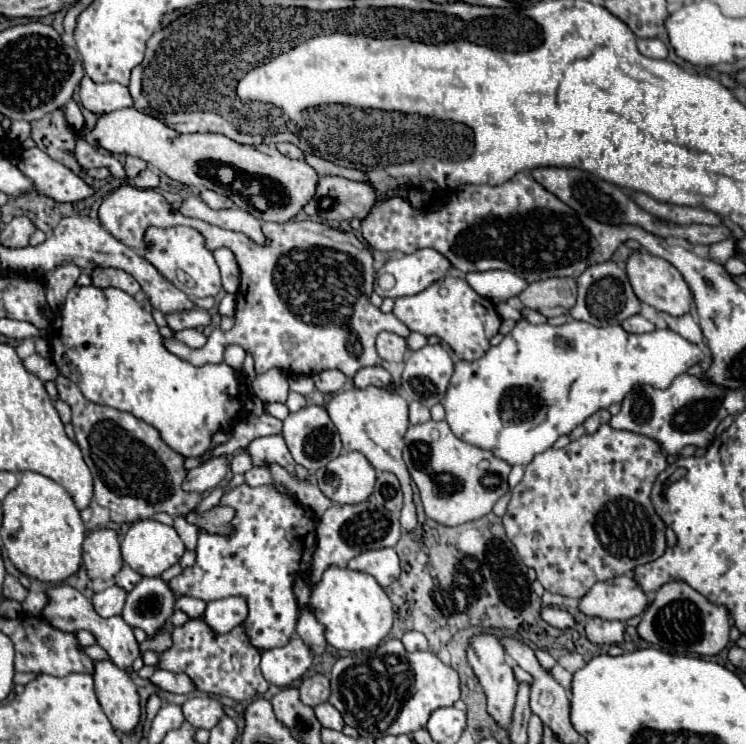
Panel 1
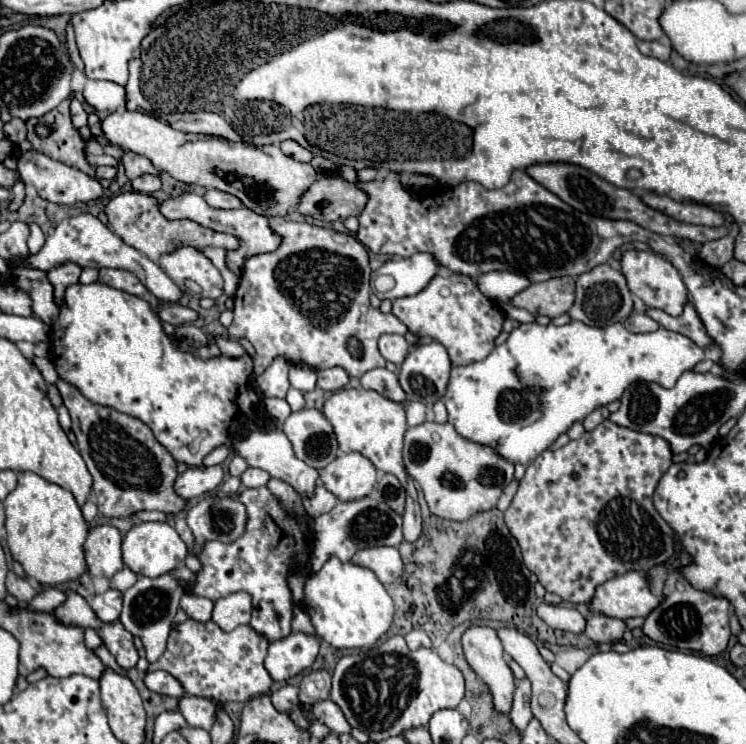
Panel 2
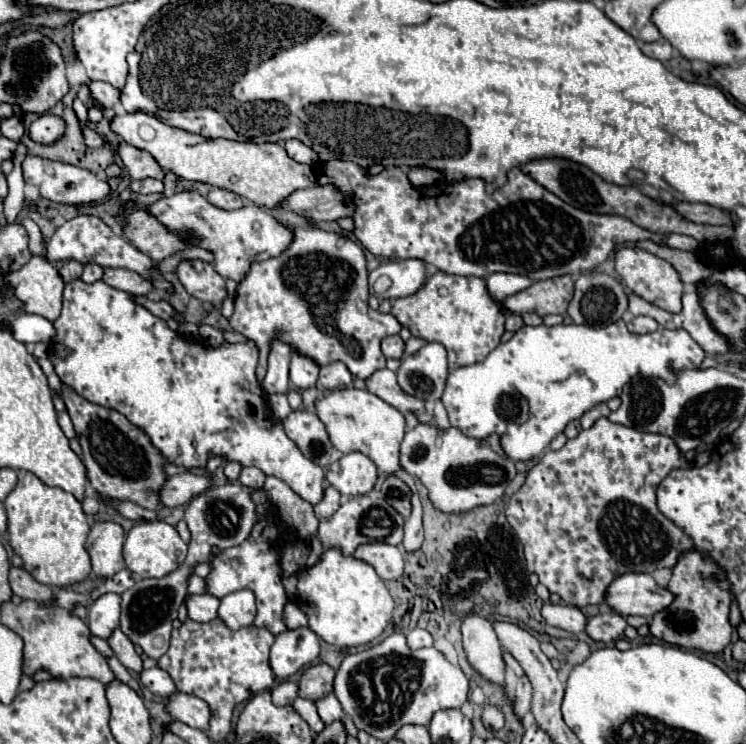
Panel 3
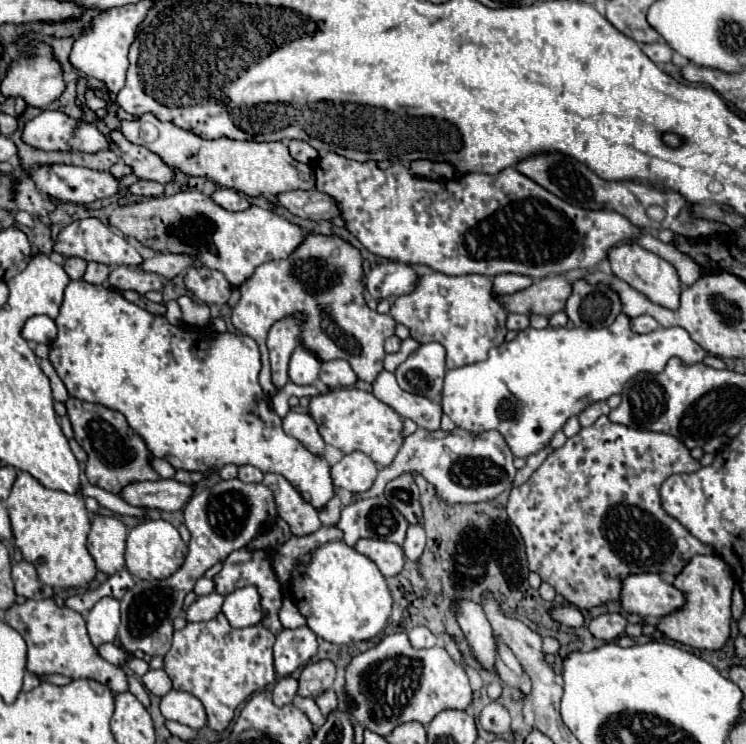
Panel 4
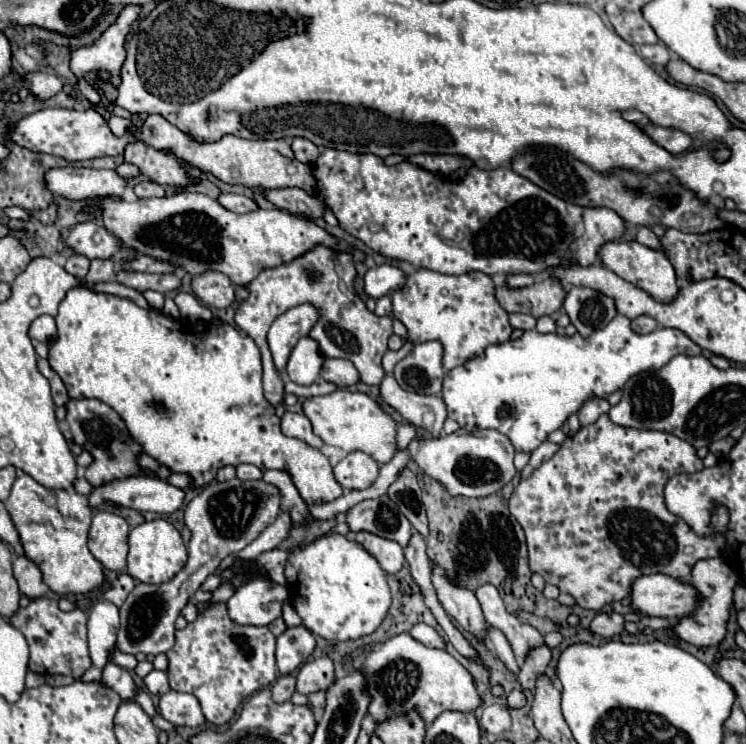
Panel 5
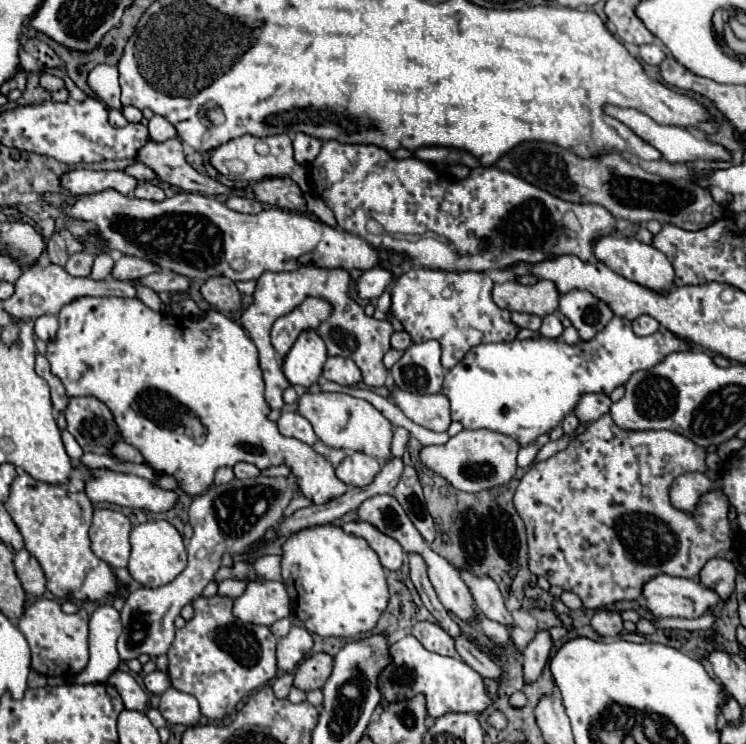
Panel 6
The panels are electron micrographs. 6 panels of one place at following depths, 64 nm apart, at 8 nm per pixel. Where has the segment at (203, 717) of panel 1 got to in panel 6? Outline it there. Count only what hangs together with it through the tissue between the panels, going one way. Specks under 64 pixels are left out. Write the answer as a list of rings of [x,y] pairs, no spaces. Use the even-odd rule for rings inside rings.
[[[168,688],[160,696],[158,710],[168,724],[182,724],[182,726],[194,726],[202,716],[198,700],[192,694],[186,694],[174,688]]]

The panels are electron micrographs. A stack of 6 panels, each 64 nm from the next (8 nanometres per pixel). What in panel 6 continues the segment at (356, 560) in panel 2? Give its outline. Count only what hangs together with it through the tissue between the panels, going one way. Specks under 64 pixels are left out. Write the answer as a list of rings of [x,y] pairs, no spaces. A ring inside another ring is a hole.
[[[358,522],[342,524],[342,530],[364,538],[368,542],[368,546],[378,554],[378,558],[386,570],[398,570],[402,566],[404,550],[396,540],[390,540],[390,536],[378,532],[376,528],[370,528],[370,524],[358,524]]]

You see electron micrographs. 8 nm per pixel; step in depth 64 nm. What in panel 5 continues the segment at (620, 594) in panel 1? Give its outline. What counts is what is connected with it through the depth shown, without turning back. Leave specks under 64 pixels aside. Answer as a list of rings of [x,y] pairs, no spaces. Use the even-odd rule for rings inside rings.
[[[648,574],[632,582],[630,606],[648,616],[680,618],[694,610],[698,596],[690,584],[666,574]]]

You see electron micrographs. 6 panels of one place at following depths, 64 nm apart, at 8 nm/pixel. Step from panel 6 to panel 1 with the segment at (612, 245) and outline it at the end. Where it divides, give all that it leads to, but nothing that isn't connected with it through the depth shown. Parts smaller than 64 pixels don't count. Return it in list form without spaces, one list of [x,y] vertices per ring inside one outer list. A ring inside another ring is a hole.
[[[634,252],[628,258],[626,272],[630,276],[630,284],[636,292],[636,296],[640,298],[640,302],[650,304],[652,308],[656,308],[660,312],[666,312],[670,316],[684,316],[684,314],[690,312],[692,292],[690,292],[686,280],[682,278],[682,274],[670,262],[666,262],[658,256],[652,256],[648,252]]]

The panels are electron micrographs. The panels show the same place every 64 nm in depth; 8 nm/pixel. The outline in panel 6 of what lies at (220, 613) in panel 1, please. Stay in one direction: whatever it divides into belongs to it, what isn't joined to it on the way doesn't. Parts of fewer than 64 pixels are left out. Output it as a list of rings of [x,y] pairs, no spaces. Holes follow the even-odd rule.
[[[254,580],[248,582],[242,596],[234,598],[232,614],[246,624],[272,626],[276,620],[290,616],[292,610],[282,582]]]

